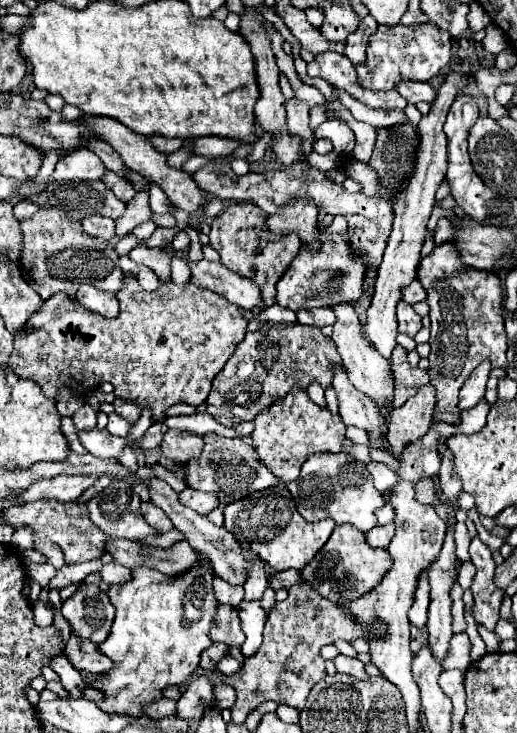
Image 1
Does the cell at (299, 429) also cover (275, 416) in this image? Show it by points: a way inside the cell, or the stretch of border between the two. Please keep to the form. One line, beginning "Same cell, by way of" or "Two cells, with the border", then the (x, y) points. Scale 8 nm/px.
Same cell, by way of (287, 423)

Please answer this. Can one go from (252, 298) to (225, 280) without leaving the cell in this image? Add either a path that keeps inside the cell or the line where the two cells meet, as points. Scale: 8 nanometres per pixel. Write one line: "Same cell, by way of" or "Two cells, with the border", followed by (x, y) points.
Same cell, by way of (247, 291)

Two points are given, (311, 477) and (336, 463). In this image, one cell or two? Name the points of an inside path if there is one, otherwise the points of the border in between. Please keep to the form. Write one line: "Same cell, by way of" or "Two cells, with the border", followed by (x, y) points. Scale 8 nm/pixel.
Same cell, by way of (323, 474)

